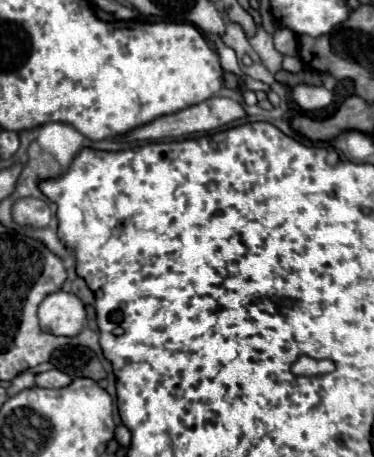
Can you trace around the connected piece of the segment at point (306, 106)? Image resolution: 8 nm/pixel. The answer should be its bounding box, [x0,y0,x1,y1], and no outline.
[292,85,332,111]

